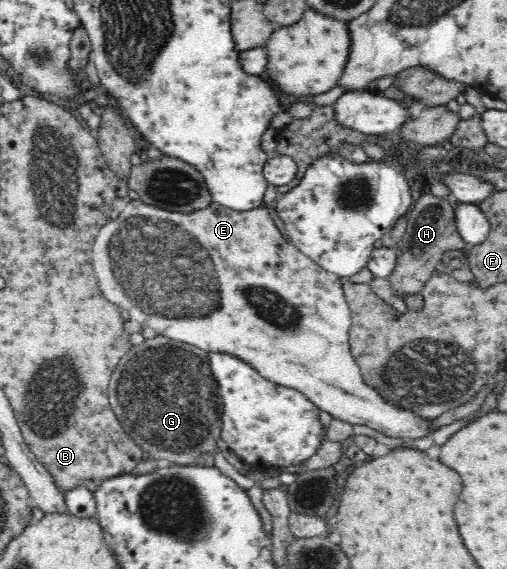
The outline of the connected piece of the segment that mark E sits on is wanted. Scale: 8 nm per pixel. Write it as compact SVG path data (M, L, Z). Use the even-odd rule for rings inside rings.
M131 200L117 215L117 219L110 219L97 234L97 241L93 247L92 267L98 287L106 300L130 312L130 318L137 323L150 327L158 335L168 337L195 347L203 351L231 352L239 358L247 360L253 368L262 376L278 385L285 385L304 393L321 411L329 413L333 418L341 419L350 424L367 425L375 431L381 431L387 437L393 439L425 439L431 433L437 431L437 425L433 418L421 416L416 410L399 406L381 395L377 388L370 387L364 382L357 360L350 352L348 333L351 327L351 313L345 300L341 278L328 273L317 266L309 256L283 238L281 232L273 222L266 207L253 208L247 211L235 211L222 206L217 202L211 202L206 208L193 210L192 212L167 211L165 208L146 204L141 200Z

